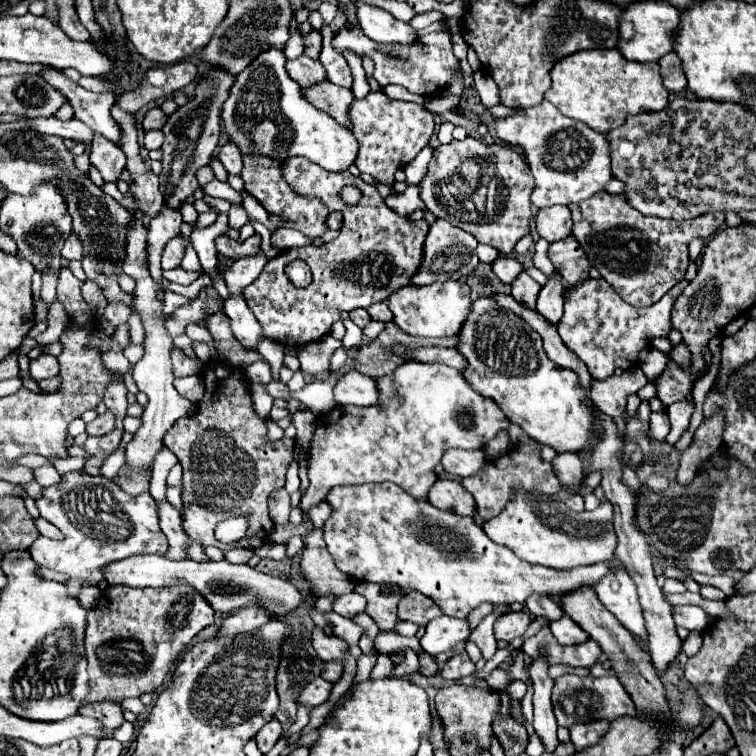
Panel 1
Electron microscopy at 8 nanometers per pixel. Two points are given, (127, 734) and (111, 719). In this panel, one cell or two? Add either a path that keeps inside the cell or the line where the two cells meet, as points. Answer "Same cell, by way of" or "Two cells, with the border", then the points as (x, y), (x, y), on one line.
Two cells, with the border (112, 737), (114, 735), (114, 732), (125, 721)

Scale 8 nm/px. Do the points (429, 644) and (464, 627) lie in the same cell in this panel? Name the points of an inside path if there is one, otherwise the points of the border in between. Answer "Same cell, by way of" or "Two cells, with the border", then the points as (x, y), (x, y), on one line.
Same cell, by way of (445, 639), (460, 625)

